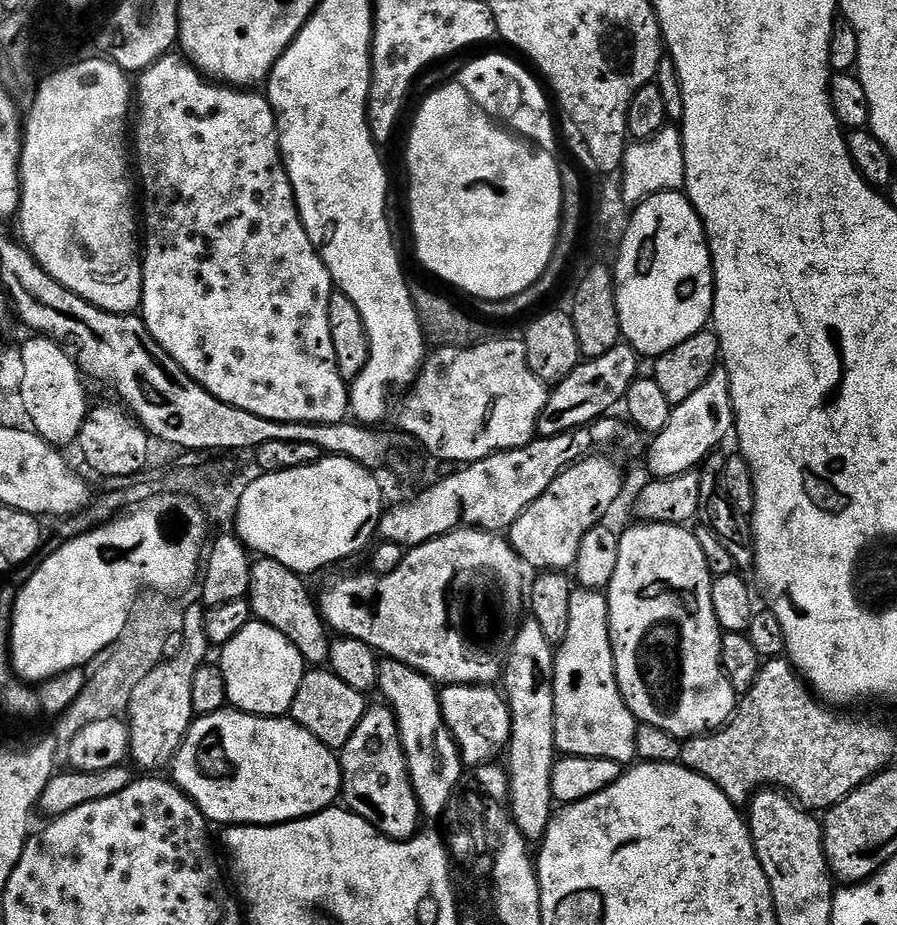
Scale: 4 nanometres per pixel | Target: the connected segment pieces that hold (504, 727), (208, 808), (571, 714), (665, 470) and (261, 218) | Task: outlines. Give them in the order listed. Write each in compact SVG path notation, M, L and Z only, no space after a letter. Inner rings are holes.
M450 684L439 689L442 718L454 738L461 761L465 765L479 766L493 759L495 752L503 753L512 736L512 716L508 712L508 701L495 687L482 684Z
M221 710L209 716L196 716L180 743L180 749L176 751L170 770L176 787L199 806L205 820L219 826L267 826L305 820L307 816L333 807L341 799L344 787L337 753L318 742L310 730L295 724L290 718L252 716L239 710Z
M573 587L570 594L570 622L566 636L554 652L552 665L552 689L554 690L554 738L556 751L564 756L589 756L606 758L615 764L628 766L637 759L634 738L638 721L626 706L616 681L614 654L608 629L608 597L595 588Z
M723 370L712 371L708 380L694 390L690 398L673 407L663 430L651 437L647 475L658 480L669 480L683 472L699 469L700 465L719 449L716 447L733 428L732 395L728 393L728 374Z
M169 54L155 60L139 73L137 80L140 81L134 84L134 104L140 109L134 112L134 168L140 171L138 192L144 195L142 228L148 231L142 236L144 281L138 312L149 334L165 354L178 362L190 379L214 394L214 398L230 406L238 406L238 410L250 410L250 414L258 414L258 418L287 424L339 424L350 412L349 385L336 365L332 327L328 321L328 302L334 295L332 275L328 273L328 267L322 262L300 221L300 212L292 198L292 187L280 159L276 112L267 95L260 93L259 96L256 90L213 82L180 54Z

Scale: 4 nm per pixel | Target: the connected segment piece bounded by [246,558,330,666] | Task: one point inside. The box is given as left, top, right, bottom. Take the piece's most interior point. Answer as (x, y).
(277, 597)

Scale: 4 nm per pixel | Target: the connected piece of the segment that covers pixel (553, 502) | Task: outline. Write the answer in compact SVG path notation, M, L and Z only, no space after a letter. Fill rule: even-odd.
M585 455L583 458L571 463L562 472L558 472L554 482L550 482L547 490L540 495L523 514L513 522L510 529L510 543L512 551L520 557L525 565L528 564L535 570L568 570L575 565L578 550L582 542L582 534L593 526L601 523L599 512L604 512L620 496L620 487L624 480L620 477L620 468L612 460L607 460L607 455Z

